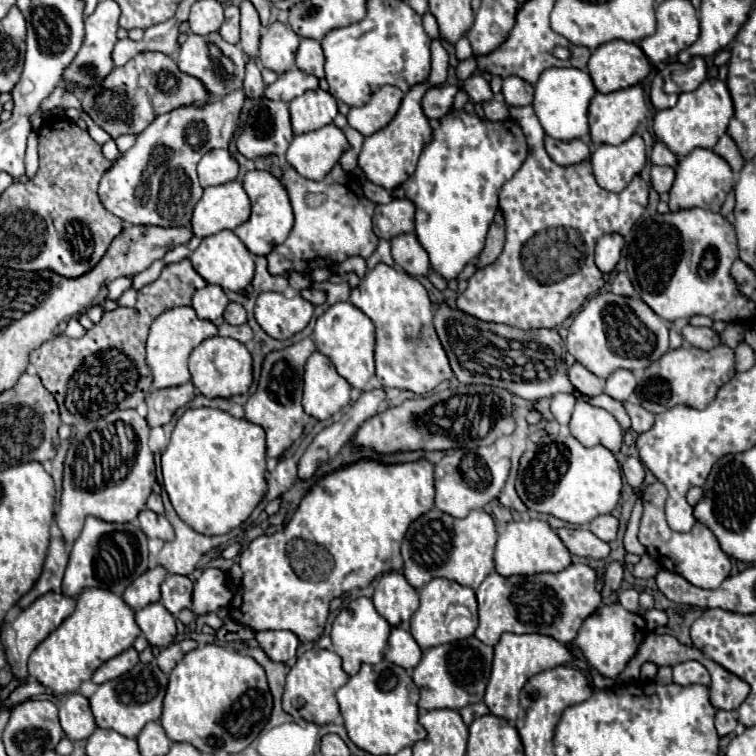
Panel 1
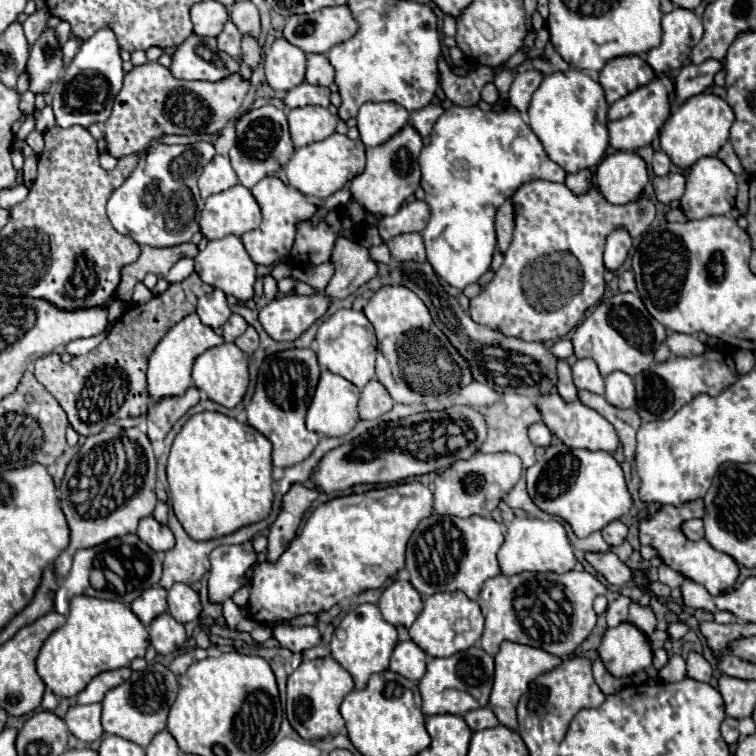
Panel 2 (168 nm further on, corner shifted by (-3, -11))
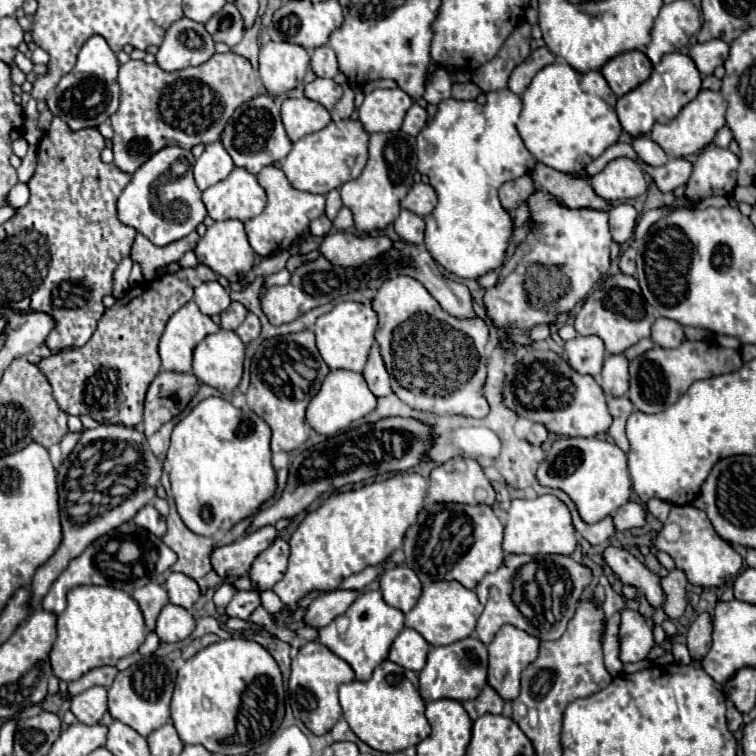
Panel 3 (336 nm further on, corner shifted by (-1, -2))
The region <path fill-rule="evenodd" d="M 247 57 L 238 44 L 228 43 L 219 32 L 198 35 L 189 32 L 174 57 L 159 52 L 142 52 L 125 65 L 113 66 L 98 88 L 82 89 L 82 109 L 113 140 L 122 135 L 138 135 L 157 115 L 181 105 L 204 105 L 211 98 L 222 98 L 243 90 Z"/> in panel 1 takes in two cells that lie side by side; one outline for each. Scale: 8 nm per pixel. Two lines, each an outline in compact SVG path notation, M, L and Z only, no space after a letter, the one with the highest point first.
M189 32L175 59L180 71L199 79L199 82L208 93L212 94L213 98L226 97L226 95L234 93L234 90L243 90L246 54L238 44L228 43L222 39L219 32L205 36Z
M142 52L125 65L113 66L98 88L82 89L80 92L82 109L113 140L129 133L142 133L157 115L181 105L204 105L213 98L199 79L180 71L174 57L159 52Z

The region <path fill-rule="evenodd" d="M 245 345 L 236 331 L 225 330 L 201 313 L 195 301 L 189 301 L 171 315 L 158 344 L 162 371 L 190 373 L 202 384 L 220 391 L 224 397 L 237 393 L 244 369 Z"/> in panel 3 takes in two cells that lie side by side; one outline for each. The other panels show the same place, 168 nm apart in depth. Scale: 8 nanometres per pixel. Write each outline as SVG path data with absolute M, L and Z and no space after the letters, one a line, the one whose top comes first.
M189 301L171 315L158 344L162 371L192 372L192 355L207 335L218 333L220 325L201 313L195 301Z
M220 328L218 333L207 335L197 344L192 355L192 372L202 384L220 391L224 397L231 397L229 393L237 393L239 382L244 369L245 345L236 331Z

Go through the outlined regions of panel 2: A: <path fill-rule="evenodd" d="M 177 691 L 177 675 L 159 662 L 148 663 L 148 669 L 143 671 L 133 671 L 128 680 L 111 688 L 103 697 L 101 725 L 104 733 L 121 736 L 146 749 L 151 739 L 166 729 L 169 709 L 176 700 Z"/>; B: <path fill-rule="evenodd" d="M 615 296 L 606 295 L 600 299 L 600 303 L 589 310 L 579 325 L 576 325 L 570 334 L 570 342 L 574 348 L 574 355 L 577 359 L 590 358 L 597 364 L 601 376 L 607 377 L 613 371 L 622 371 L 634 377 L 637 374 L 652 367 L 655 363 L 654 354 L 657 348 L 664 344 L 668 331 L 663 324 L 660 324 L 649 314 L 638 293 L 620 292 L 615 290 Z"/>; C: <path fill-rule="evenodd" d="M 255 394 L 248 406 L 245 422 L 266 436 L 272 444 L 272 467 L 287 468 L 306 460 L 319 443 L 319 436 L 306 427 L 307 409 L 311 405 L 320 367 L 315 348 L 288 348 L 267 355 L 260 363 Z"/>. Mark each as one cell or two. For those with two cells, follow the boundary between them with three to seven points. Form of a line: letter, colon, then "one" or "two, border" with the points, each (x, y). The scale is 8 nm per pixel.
A: one
B: one
C: one

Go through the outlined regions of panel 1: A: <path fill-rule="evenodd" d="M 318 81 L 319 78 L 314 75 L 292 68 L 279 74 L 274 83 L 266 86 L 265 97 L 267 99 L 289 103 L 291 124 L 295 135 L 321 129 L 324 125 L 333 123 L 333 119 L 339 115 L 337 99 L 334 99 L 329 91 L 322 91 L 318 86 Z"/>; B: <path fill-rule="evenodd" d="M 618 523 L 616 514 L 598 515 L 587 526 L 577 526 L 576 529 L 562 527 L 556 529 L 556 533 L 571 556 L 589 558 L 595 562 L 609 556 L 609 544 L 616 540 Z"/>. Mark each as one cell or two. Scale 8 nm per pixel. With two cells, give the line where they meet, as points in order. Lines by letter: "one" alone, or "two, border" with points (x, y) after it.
A: two, border (319, 88), (305, 90), (288, 102)
B: two, border (586, 527), (597, 536), (608, 544)

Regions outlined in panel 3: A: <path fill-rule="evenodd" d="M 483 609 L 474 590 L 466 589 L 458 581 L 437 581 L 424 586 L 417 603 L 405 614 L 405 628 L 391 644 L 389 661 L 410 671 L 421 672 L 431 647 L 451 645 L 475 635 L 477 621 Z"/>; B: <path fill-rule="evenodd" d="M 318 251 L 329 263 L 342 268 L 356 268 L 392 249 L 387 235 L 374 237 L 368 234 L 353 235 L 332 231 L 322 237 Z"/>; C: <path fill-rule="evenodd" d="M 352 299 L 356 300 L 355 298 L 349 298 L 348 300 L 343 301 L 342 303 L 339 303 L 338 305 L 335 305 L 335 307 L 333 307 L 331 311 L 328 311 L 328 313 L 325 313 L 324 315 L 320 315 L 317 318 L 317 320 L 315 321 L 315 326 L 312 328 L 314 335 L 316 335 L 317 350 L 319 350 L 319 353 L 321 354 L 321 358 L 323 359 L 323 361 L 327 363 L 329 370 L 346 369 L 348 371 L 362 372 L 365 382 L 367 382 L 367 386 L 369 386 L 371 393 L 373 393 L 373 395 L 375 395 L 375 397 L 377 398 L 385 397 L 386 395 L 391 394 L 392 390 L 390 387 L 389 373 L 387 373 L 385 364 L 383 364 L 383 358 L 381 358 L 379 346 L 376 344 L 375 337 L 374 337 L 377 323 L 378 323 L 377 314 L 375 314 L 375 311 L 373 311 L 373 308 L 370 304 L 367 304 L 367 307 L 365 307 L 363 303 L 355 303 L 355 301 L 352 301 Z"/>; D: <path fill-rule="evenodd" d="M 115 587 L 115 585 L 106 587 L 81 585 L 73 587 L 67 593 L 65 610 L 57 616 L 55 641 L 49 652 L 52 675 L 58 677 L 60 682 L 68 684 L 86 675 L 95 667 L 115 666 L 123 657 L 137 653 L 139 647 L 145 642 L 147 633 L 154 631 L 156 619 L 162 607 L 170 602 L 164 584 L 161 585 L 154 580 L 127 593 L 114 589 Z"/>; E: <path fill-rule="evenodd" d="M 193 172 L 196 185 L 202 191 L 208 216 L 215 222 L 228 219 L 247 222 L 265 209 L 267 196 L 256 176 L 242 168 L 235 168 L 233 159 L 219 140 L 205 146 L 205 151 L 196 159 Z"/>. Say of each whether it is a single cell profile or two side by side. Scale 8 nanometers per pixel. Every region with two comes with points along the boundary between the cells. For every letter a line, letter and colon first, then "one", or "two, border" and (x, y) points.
A: two, border (405, 628), (413, 628), (431, 646)
B: one
C: two, border (375, 344), (369, 349), (362, 372)
D: two, border (130, 592), (140, 608), (145, 628), (148, 631)
E: two, border (234, 167), (226, 177), (202, 191)

